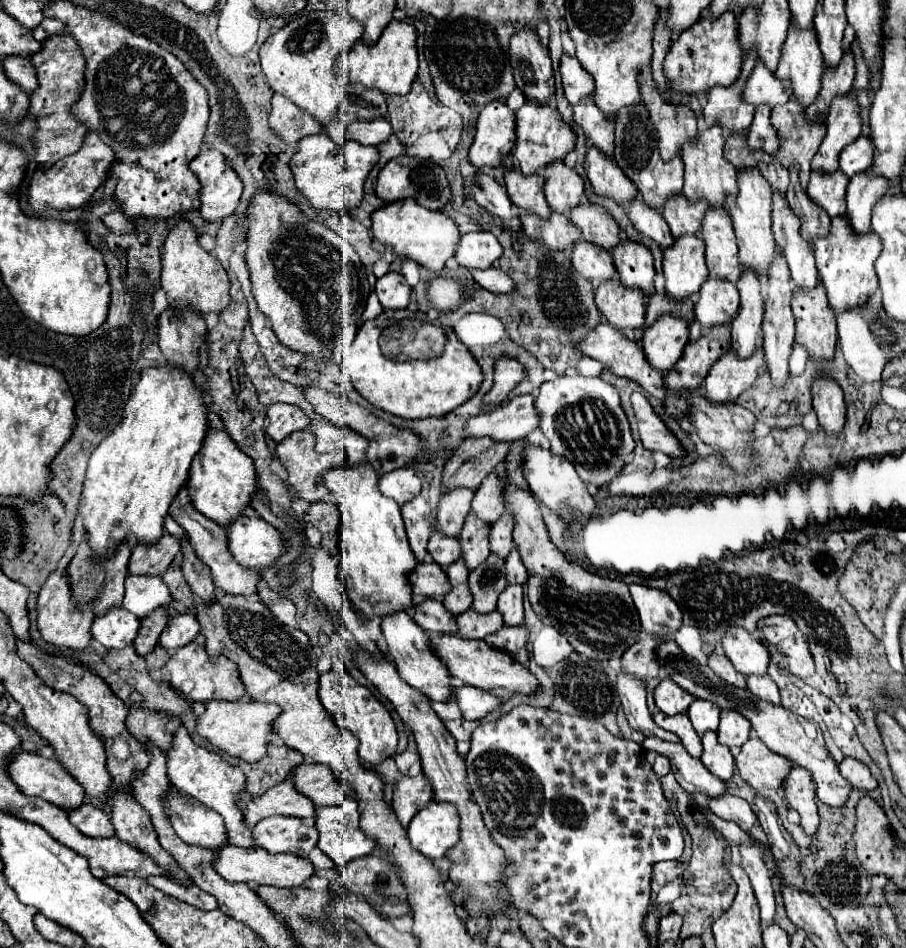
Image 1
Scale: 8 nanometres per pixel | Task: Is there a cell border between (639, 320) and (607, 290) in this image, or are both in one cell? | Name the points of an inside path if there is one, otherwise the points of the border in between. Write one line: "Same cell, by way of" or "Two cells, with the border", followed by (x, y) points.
Same cell, by way of (627, 321), (612, 300)

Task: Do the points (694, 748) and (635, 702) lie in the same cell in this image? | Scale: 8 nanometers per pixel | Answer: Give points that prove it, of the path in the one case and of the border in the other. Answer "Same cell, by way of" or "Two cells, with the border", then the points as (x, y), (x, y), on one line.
Two cells, with the border (652, 715), (657, 726), (676, 734), (680, 741)

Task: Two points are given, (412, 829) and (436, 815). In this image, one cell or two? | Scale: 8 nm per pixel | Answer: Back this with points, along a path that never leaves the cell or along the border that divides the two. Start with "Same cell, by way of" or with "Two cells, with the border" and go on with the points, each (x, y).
Same cell, by way of (426, 829)

